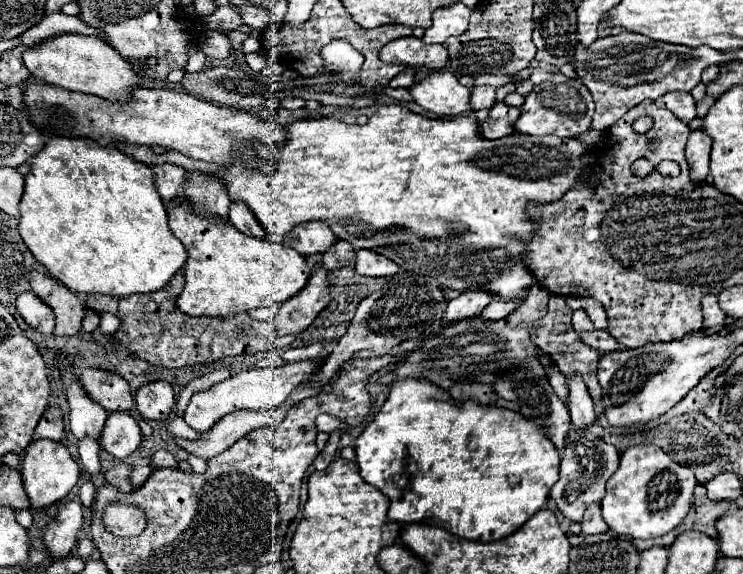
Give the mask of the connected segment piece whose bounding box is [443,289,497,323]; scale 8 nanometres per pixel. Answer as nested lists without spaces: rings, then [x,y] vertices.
[[[467,289],[463,291],[459,297],[451,299],[447,303],[447,313],[443,323],[449,321],[457,321],[457,319],[467,319],[467,317],[475,317],[479,315],[497,295],[485,289]]]

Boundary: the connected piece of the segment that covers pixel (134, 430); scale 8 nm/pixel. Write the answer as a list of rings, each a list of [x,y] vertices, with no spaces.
[[[109,413],[99,441],[107,453],[113,457],[129,457],[141,447],[141,441],[143,435],[139,423],[131,413]]]

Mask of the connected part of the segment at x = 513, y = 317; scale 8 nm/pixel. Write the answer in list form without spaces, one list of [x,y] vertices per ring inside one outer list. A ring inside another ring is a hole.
[[[535,284],[529,289],[529,297],[511,313],[507,315],[507,321],[515,327],[515,325],[529,325],[539,321],[541,317],[545,317],[548,312],[549,293],[547,289],[541,289],[541,285]]]

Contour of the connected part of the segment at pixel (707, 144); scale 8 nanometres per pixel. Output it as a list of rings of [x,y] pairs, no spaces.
[[[693,129],[687,139],[687,149],[685,149],[685,157],[687,157],[693,181],[707,179],[709,153],[711,153],[711,137],[707,133],[703,133],[703,129]]]

